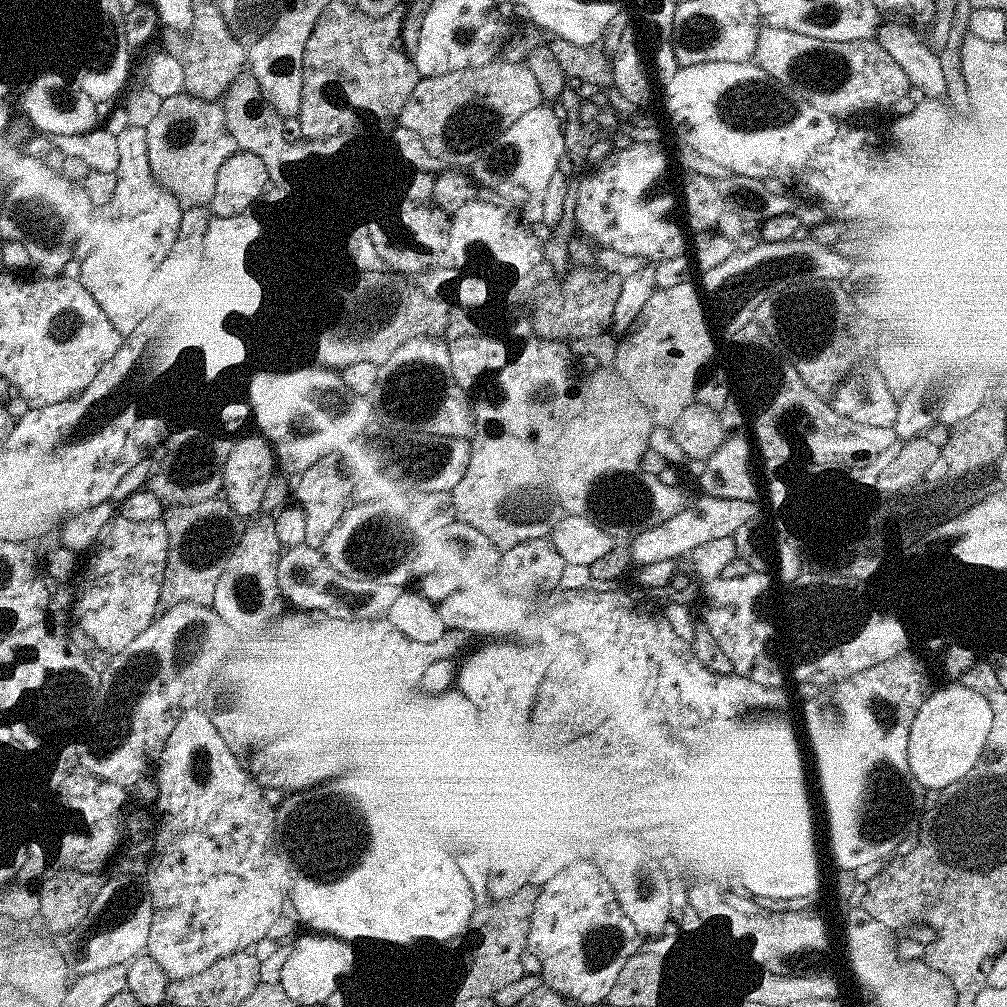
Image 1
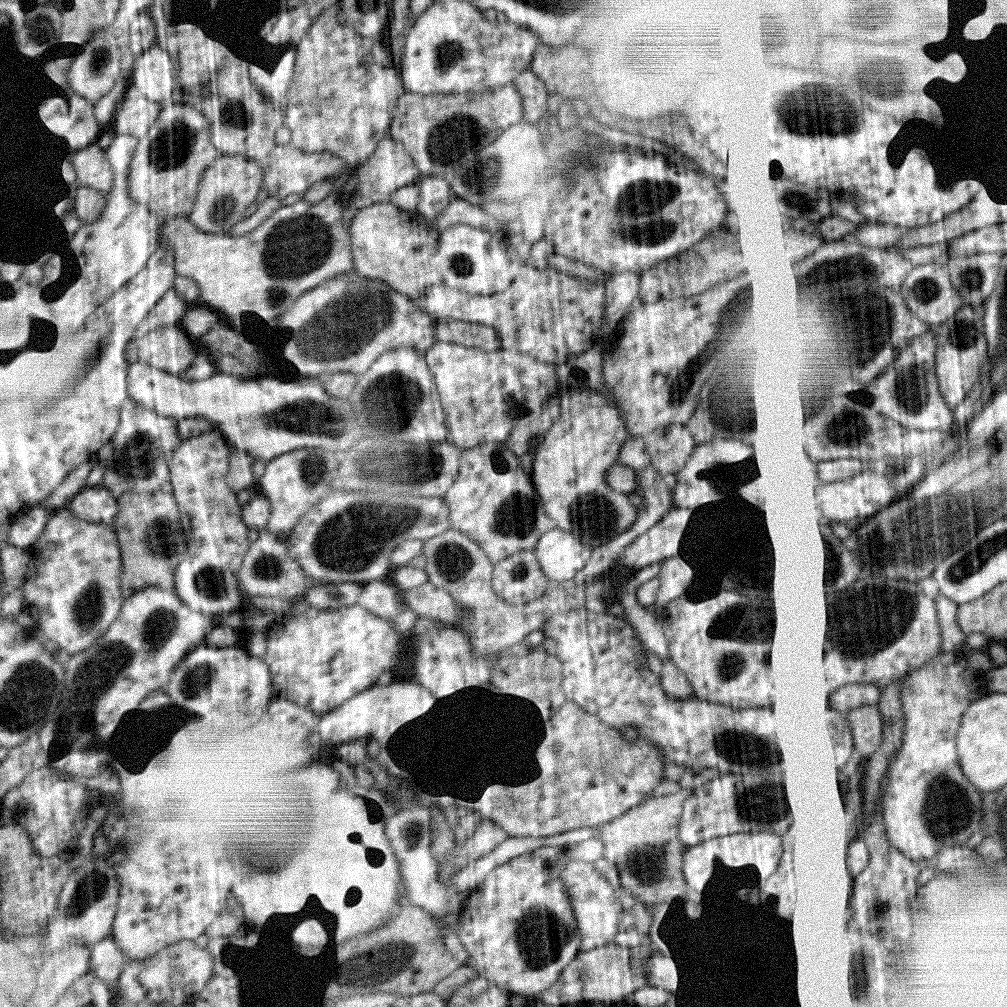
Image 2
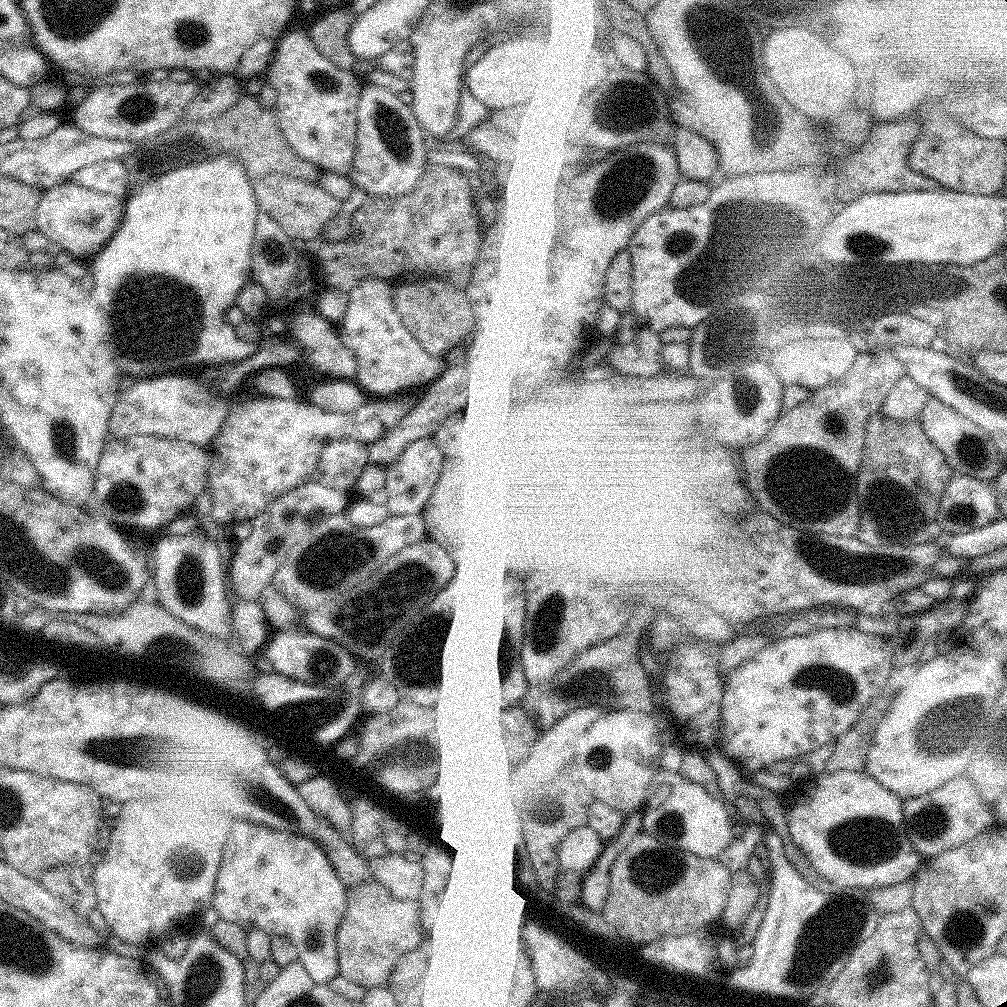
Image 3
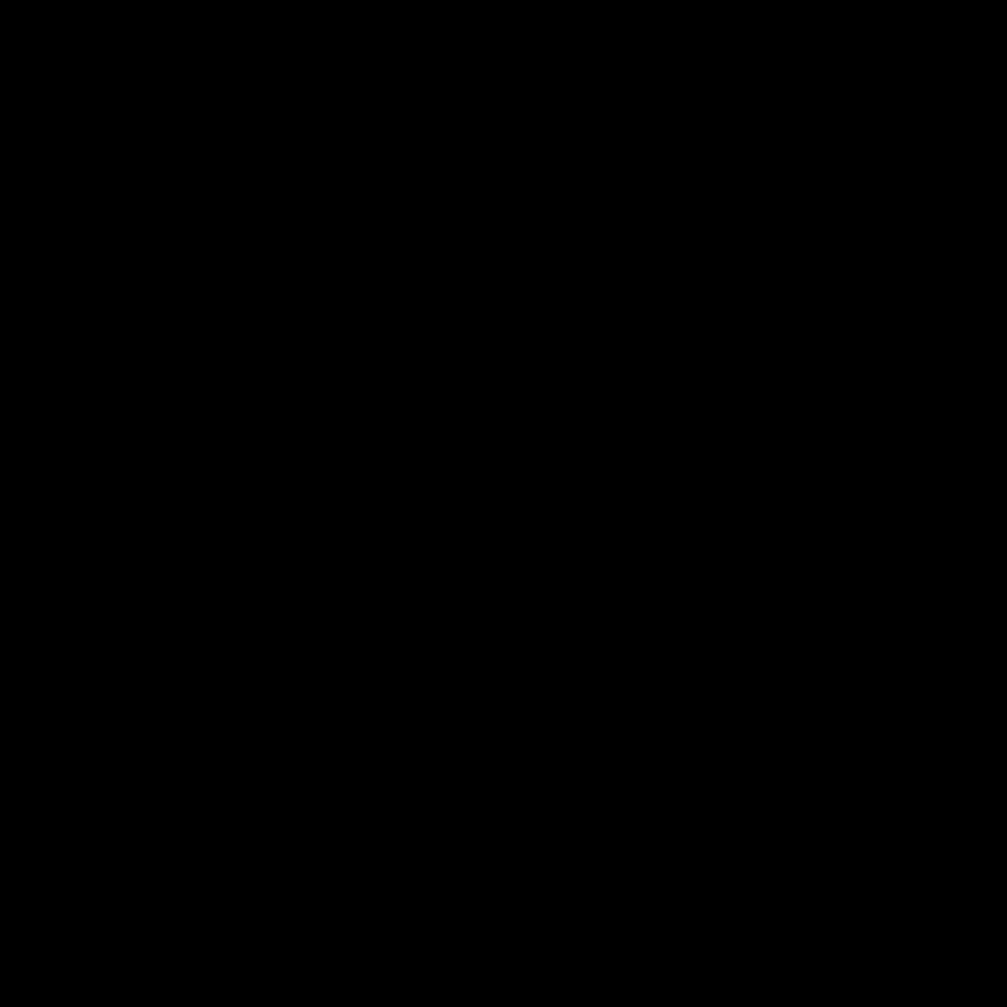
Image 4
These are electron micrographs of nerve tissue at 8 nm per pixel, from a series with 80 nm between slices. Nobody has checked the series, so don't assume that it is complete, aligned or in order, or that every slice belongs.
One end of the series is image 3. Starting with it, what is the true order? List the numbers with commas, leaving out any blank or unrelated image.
3, 1, 2

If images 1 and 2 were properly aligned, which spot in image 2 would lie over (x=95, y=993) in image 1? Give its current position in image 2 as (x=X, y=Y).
(x=55, y=987)

